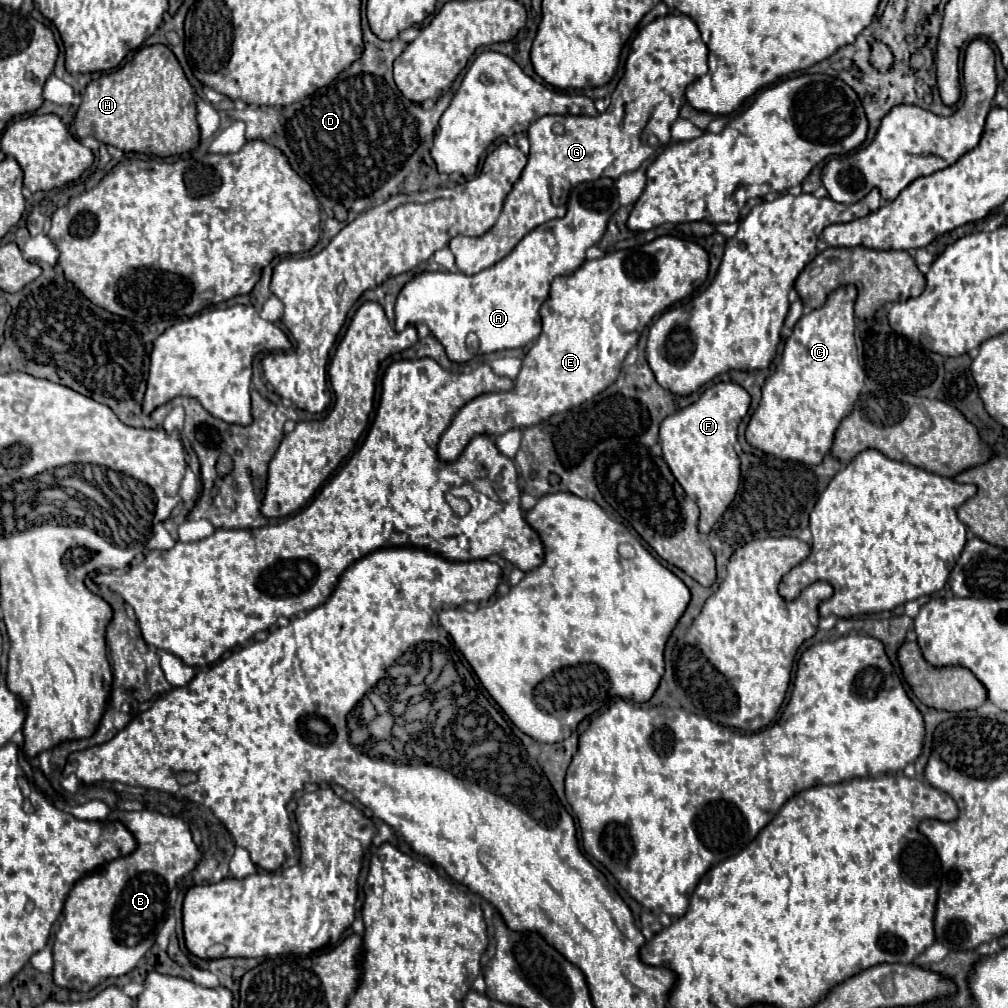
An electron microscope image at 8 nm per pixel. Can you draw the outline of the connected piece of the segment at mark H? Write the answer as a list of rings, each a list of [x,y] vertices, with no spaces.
[[[164,44],[144,46],[122,68],[90,82],[74,118],[80,138],[92,136],[122,152],[154,154],[158,158],[178,156],[198,146],[198,124],[194,90],[182,66]]]

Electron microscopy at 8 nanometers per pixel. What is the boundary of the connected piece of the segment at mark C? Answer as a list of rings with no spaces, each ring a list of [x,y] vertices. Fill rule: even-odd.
[[[842,286],[828,296],[822,308],[816,308],[798,320],[790,338],[784,344],[782,362],[776,368],[776,372],[770,378],[766,378],[760,406],[752,414],[750,424],[746,428],[746,440],[750,446],[760,448],[762,452],[772,454],[780,460],[794,460],[810,466],[820,464],[824,456],[830,452],[834,434],[842,418],[848,416],[848,412],[852,412],[866,378],[854,338],[854,303],[857,295],[858,291],[854,286]]]

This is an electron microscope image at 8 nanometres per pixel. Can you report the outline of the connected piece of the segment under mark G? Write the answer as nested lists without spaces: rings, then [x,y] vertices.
[[[668,14],[662,18],[656,18],[648,26],[644,26],[638,36],[632,40],[630,54],[626,60],[626,72],[624,78],[618,82],[614,94],[612,94],[612,106],[622,108],[624,116],[620,120],[620,130],[616,130],[616,122],[598,122],[598,116],[572,116],[572,114],[554,114],[554,116],[542,116],[528,128],[528,140],[530,150],[528,164],[520,176],[520,180],[514,184],[510,194],[504,200],[502,214],[498,222],[482,236],[470,238],[470,236],[454,236],[448,244],[452,254],[456,256],[456,266],[464,274],[476,274],[484,268],[494,266],[500,262],[530,230],[534,230],[540,224],[546,224],[554,218],[562,218],[567,212],[567,206],[554,206],[552,194],[548,186],[548,178],[552,174],[571,174],[570,184],[580,184],[598,180],[602,176],[616,180],[618,176],[626,172],[634,172],[640,168],[648,158],[652,158],[662,146],[670,142],[670,126],[678,118],[684,90],[690,82],[698,80],[708,72],[708,46],[702,42],[698,26],[692,22],[692,18],[684,14]]]

